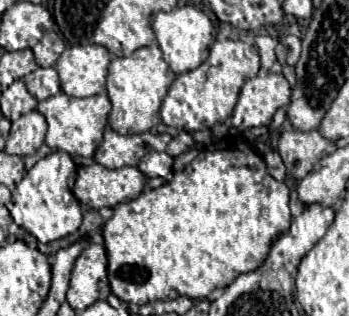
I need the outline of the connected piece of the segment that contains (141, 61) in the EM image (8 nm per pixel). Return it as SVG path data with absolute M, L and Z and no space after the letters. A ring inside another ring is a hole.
M157 36L153 44L135 50L131 56L113 58L107 76L107 92L113 104L109 114L111 128L119 134L141 134L151 130L159 122L159 108L173 78L175 76L171 74L167 62L163 60Z

